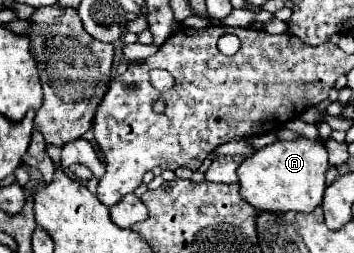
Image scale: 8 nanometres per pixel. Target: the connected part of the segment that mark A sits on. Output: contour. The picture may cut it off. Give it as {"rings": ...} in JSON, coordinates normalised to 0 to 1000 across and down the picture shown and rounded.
{"rings":[[[842,542],[825,557],[774,557],[672,660],[684,779],[729,834],[887,834],[921,755],[921,676],[932,668],[915,557]]]}

